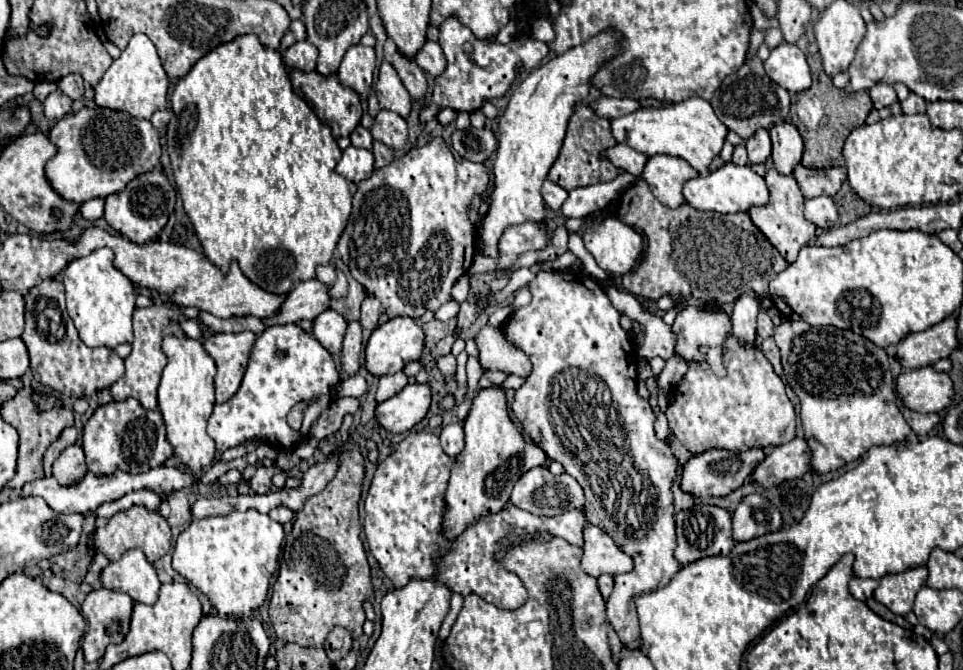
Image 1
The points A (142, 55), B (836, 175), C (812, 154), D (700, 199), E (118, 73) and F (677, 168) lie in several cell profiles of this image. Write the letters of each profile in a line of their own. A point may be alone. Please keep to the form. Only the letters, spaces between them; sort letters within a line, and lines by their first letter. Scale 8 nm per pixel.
A E
B
C
D
F

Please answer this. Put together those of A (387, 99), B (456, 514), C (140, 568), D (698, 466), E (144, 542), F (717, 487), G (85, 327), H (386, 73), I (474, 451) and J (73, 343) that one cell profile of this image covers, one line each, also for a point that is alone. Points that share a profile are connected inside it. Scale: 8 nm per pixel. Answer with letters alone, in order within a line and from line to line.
A H
B I
C
D F
E
G
J

